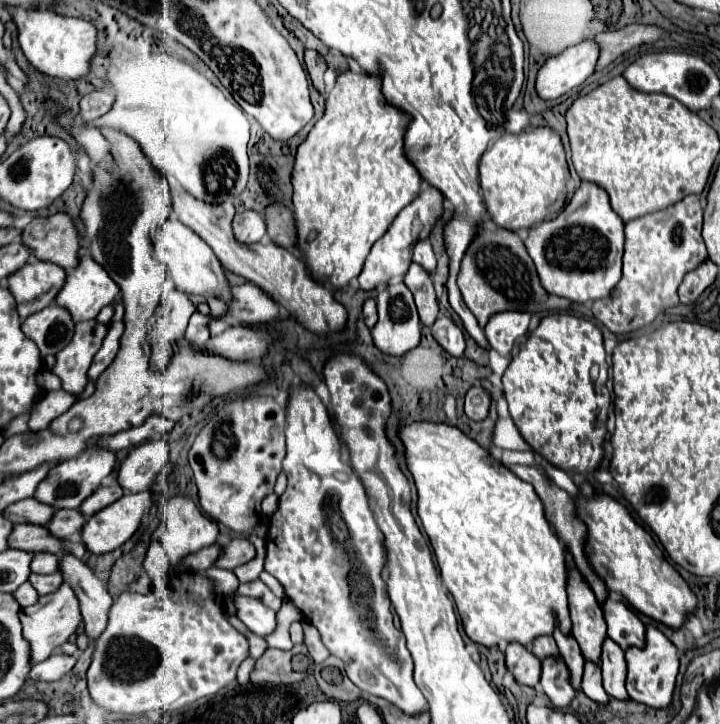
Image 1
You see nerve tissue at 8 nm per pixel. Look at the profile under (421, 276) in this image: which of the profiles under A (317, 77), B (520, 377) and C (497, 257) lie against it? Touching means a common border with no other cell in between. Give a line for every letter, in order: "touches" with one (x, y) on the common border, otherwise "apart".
A: apart
B: apart
C: apart

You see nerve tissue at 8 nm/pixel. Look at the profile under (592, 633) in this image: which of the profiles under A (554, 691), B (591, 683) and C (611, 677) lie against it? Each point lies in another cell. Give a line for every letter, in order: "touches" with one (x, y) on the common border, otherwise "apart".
A: apart
B: touches (592, 662)
C: touches (601, 650)

